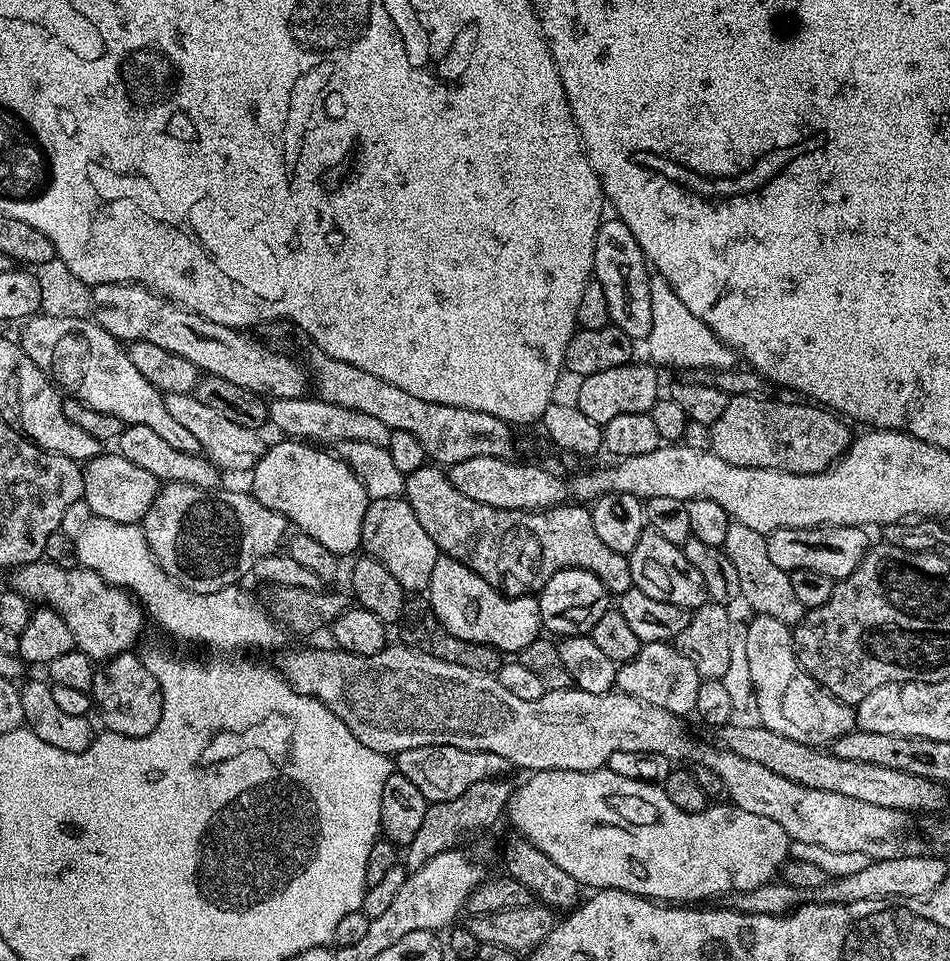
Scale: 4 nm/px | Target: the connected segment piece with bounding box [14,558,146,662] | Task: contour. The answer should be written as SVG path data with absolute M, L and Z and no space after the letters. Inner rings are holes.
M43 558L32 564L21 564L15 572L15 591L21 592L29 602L55 610L66 626L70 626L73 645L94 662L113 660L118 654L137 647L146 613L131 592L107 584L88 568L63 568Z

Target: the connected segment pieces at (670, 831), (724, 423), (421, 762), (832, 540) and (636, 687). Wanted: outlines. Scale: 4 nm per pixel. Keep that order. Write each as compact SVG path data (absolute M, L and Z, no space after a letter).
M606 766L594 770L546 770L545 772L533 772L527 777L521 788L513 791L512 799L508 802L506 809L506 820L509 820L517 828L519 835L529 840L554 866L562 866L570 878L574 878L585 889L599 890L602 888L613 888L623 892L632 892L636 896L647 896L649 900L657 902L671 902L676 906L692 906L697 902L706 902L710 896L724 896L727 892L739 894L749 892L763 884L771 884L777 879L778 873L783 869L785 860L790 856L790 841L786 830L778 826L770 818L762 818L762 814L750 814L750 810L737 808L731 802L716 802L701 812L683 812L666 798L663 787L659 784L647 784L646 782L634 782L634 778L622 778L614 774Z
M733 396L722 418L710 425L710 451L734 466L773 468L794 474L827 472L853 442L854 432L837 413L812 402L787 404L759 396Z
M414 746L414 750L395 753L394 768L422 790L429 804L437 804L450 802L458 798L458 794L466 794L474 782L503 777L510 765L506 758L482 750L462 750L458 746Z
M838 526L837 528L783 528L767 533L766 554L770 554L770 562L783 572L791 574L794 570L818 570L818 574L826 574L832 581L845 580L862 562L862 558L870 547L867 531L864 528Z
M672 642L641 644L638 654L616 670L616 688L619 691L681 718L691 717L695 713L701 679L694 662L690 662L690 658L686 658Z

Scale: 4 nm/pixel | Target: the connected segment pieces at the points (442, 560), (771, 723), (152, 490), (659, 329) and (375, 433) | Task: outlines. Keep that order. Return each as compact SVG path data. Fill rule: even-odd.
M443 554L437 555L434 562L434 574L430 574L426 600L431 604L438 622L450 634L489 644L505 654L519 654L542 632L540 602L535 595L505 596L490 586L490 582L462 566L462 562Z
M759 614L751 617L748 629L742 633L746 646L746 662L750 666L750 682L754 697L754 712L760 715L759 723L782 734L794 742L813 746L828 746L847 732L853 731L856 714L849 705L835 700L796 661L796 648L792 645L793 629Z
M105 451L83 465L84 495L83 499L90 506L93 516L106 518L110 522L123 524L140 524L144 515L150 510L154 498L162 487L150 470L142 470L142 466L134 466L130 458L120 455L119 451Z
M657 275L650 279L650 318L652 321L646 347L652 355L650 360L653 365L673 364L676 368L708 368L707 370L737 367L736 351L722 343L714 330L710 330L706 322L702 322L702 318L694 318L694 314L690 314L690 310L682 306L678 294L674 294L666 278Z
M305 394L298 398L275 398L269 403L268 418L271 427L280 431L279 435L293 440L305 442L321 442L335 445L337 440L353 440L354 442L374 442L378 446L387 448L392 429L378 418L370 414L361 414L358 410L346 410L346 406L327 404L319 398Z

